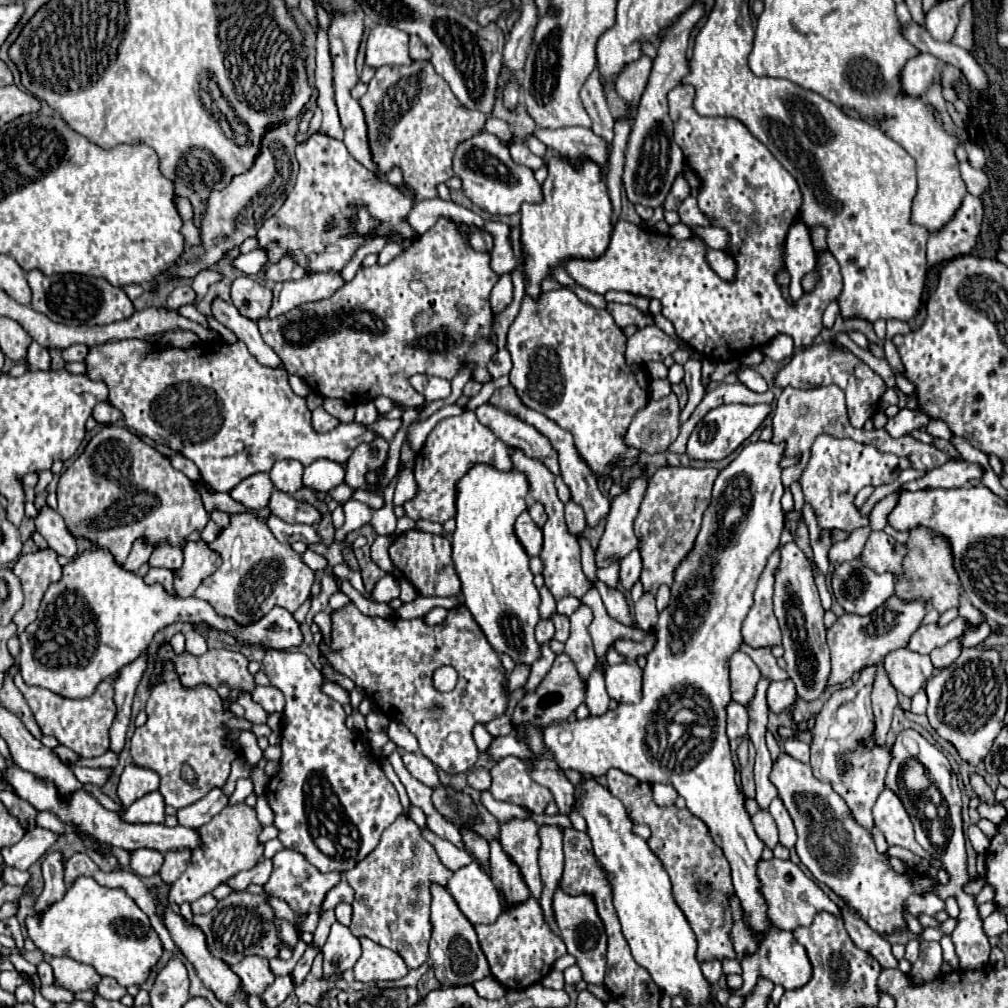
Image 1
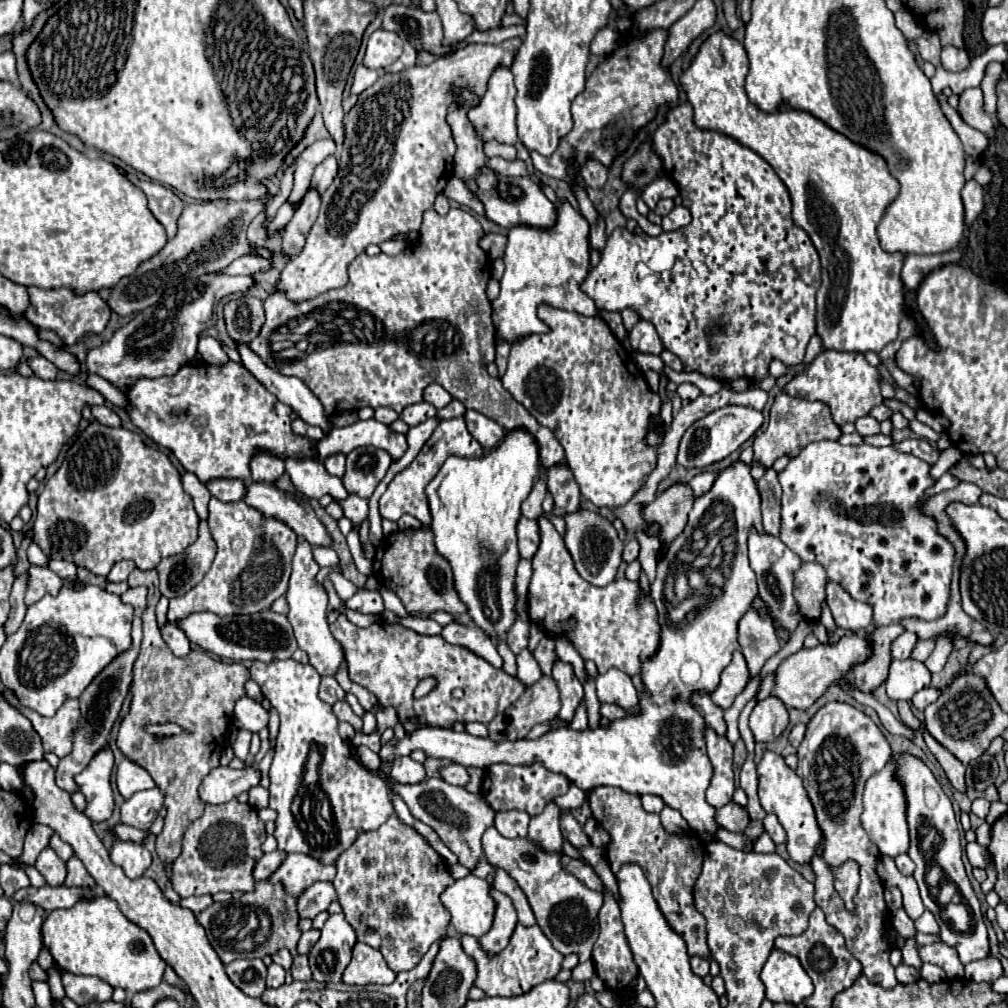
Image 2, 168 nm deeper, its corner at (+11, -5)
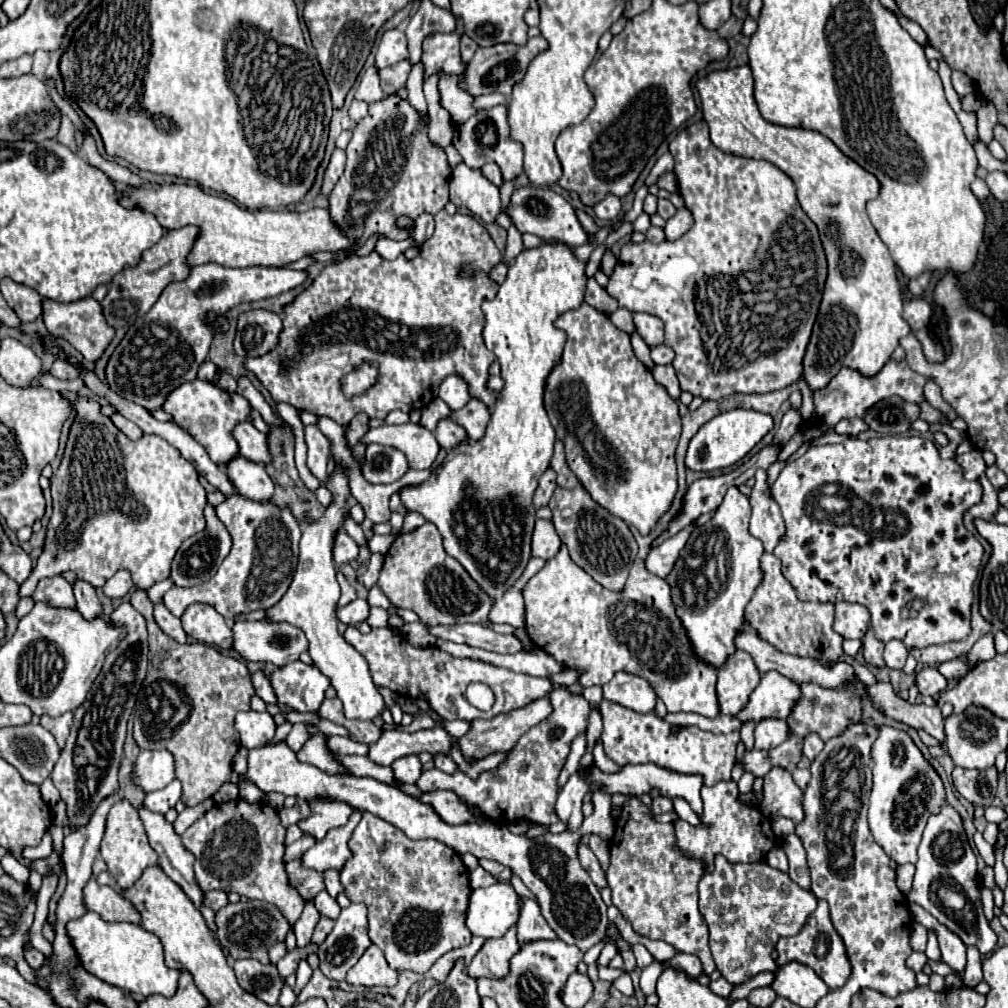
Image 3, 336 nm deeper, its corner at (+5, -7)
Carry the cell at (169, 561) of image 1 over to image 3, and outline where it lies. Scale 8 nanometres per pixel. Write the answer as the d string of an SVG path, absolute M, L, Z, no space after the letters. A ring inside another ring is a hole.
M134 590L130 604L146 618L150 664L146 680L138 692L134 710L134 742L142 750L168 750L174 756L176 778L182 784L182 802L192 808L214 796L214 792L230 780L232 758L240 748L240 738L234 728L234 718L240 710L250 710L250 698L256 692L250 672L242 660L222 656L218 650L206 644L178 644L154 622L154 604L146 590Z

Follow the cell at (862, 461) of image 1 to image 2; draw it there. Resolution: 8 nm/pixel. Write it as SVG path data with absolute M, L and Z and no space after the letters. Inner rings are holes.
M820 440L802 448L800 454L778 472L778 482L782 486L778 538L784 540L802 562L818 562L824 566L828 582L840 584L854 600L874 606L876 626L898 624L904 618L936 620L946 614L956 550L948 538L938 534L936 520L922 512L928 500L926 490L936 484L936 480L930 478L928 462L904 454L894 446L842 446L832 440Z

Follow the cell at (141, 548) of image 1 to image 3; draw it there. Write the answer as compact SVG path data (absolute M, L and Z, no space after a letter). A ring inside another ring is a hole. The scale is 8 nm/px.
M118 570L118 572L102 586L104 594L110 596L110 598L122 598L122 596L126 596L132 588L134 588L134 582L132 582L128 570Z

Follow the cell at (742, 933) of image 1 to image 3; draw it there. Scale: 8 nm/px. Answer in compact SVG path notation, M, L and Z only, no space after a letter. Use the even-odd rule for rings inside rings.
M722 854L714 858L714 870L704 874L698 886L698 906L708 924L710 950L716 968L732 986L738 986L760 972L776 970L776 962L772 958L776 942L798 934L818 906L818 898L810 890L804 890L792 882L788 872L776 870L766 862L730 864L722 858ZM750 870L760 874L758 882L748 880L746 874Z

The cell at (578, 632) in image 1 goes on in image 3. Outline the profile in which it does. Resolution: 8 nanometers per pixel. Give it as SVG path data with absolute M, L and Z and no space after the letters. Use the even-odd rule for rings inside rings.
M560 686L554 692L550 692L550 702L554 706L554 712L540 724L536 724L532 730L528 730L518 744L512 748L510 756L494 770L484 772L476 782L470 780L460 770L452 776L444 774L438 768L426 770L420 776L420 784L416 784L420 790L454 790L460 794L470 806L476 806L486 820L492 820L496 824L512 822L512 820L528 820L536 824L554 824L558 822L554 812L554 802L558 798L560 786L558 776L560 770L568 758L570 742L574 736L582 730L586 730L586 718L590 716L590 704L582 698L582 694L576 694L570 690L570 686Z

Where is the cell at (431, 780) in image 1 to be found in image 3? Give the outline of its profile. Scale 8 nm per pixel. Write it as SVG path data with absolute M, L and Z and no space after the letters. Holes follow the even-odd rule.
M404 756L404 758L398 758L394 764L392 764L392 770L394 770L394 776L404 782L404 784L416 784L420 774L422 774L422 764L418 760L418 756Z

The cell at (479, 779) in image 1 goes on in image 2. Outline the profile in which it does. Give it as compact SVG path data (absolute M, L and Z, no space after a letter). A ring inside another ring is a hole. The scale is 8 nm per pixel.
M448 764L448 766L440 766L440 776L442 780L446 780L448 784L454 786L466 786L468 784L468 772L462 764Z

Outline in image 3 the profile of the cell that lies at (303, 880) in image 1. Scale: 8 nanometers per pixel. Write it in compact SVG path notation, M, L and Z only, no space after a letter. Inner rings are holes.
M354 812L346 826L330 830L324 840L316 842L310 850L304 852L302 866L310 868L310 870L318 870L318 872L324 872L324 870L342 870L344 862L350 856L348 838L352 836L352 832L354 832L356 824L360 822L360 818L362 818L362 814Z

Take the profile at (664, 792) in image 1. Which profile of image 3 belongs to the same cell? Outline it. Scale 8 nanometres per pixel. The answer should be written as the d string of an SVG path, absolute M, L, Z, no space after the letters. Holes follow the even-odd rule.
M658 796L652 800L652 812L654 814L664 814L664 812L670 812L672 810L672 800L670 798L664 798L664 796Z

